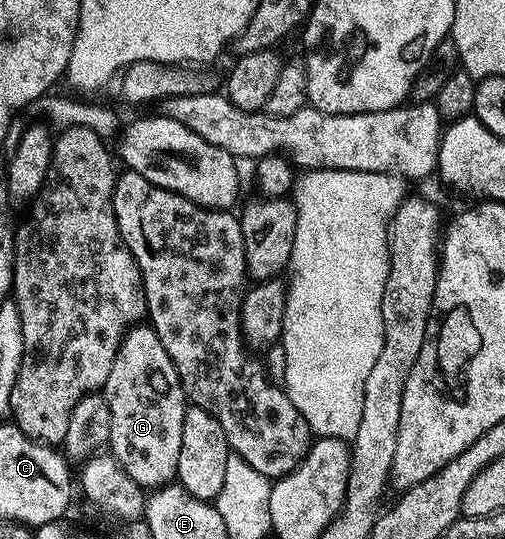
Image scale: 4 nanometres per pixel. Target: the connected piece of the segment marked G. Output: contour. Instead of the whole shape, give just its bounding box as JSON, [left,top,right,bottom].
[104,324,188,488]

